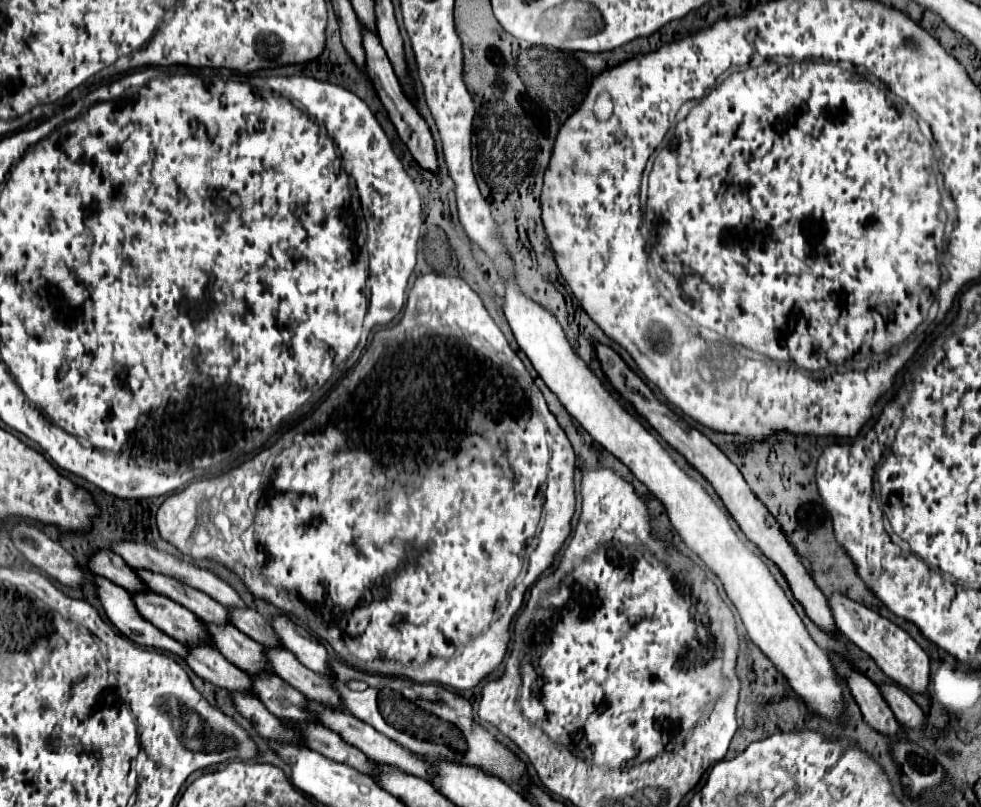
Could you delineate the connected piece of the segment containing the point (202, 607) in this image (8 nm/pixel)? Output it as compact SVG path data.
M135 569L137 577L155 593L161 593L169 599L173 599L175 603L187 607L191 613L195 613L201 621L205 623L217 623L223 625L229 621L227 617L227 609L223 605L219 605L215 599L211 599L207 593L189 587L187 583L157 573L157 571L149 571L149 569Z

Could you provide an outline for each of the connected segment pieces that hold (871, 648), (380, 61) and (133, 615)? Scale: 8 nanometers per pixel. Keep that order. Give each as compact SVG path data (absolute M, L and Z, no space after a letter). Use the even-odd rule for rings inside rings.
M833 593L833 595L827 597L827 601L829 601L829 609L833 613L837 629L851 643L855 643L859 649L869 653L887 677L891 677L895 683L899 683L905 689L913 689L913 691L919 691L919 693L927 689L927 683L929 683L929 657L901 627L897 627L889 619L881 617L879 613L867 609L865 605L851 601L843 593Z
M361 25L361 39L363 39L363 49L365 49L365 69L367 69L367 75L381 99L381 103L385 105L387 113L389 113L389 119L393 121L401 141L409 147L411 155L417 159L419 165L423 165L423 169L429 169L429 171L437 171L437 155L435 155L435 147L433 147L433 137L429 133L429 127L427 123L421 119L421 115L415 111L415 107L411 105L411 101L405 97L403 89L401 89L401 83L393 71L393 65L391 61L387 59L387 53L377 37L375 31L371 31L369 27Z
M95 577L95 591L97 591L97 597L99 597L109 621L125 637L129 637L137 645L155 647L155 649L161 649L161 651L175 653L179 657L187 655L187 649L179 641L171 639L163 631L159 631L157 627L153 627L149 621L145 621L137 613L127 589L107 581L105 577Z

